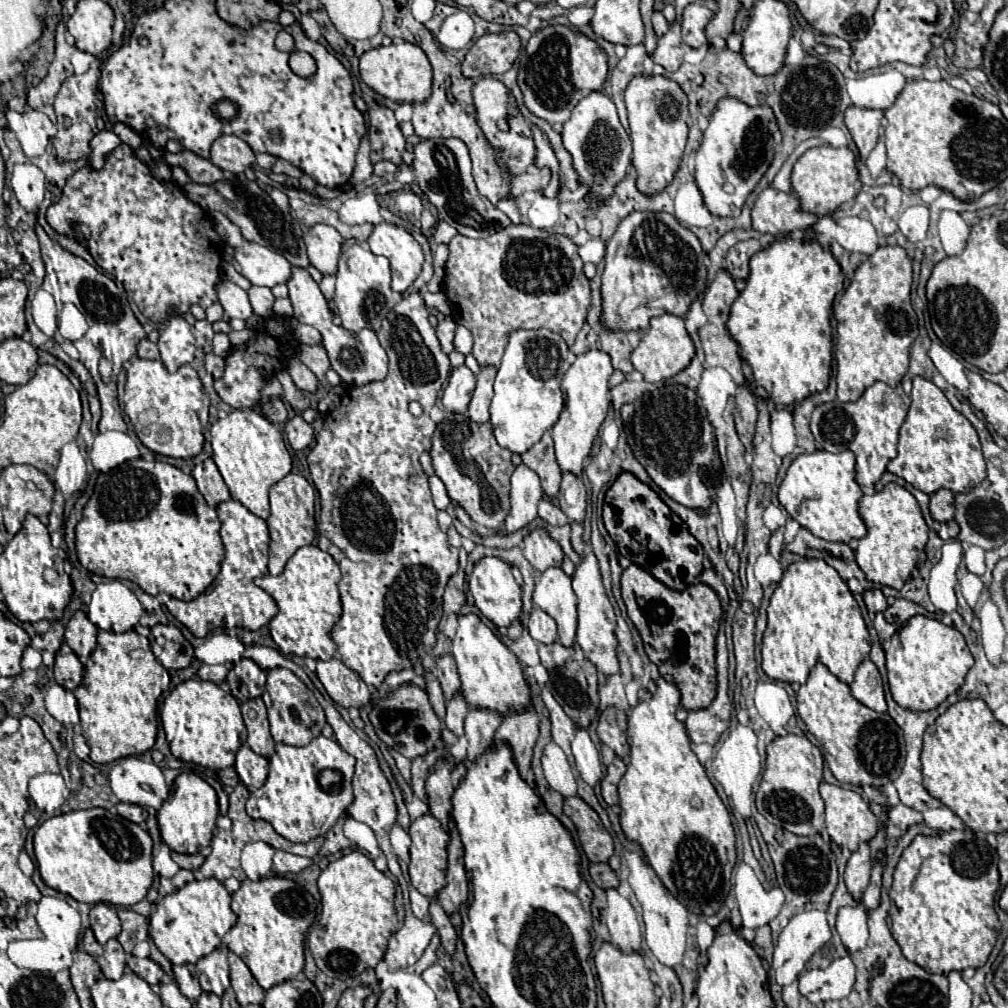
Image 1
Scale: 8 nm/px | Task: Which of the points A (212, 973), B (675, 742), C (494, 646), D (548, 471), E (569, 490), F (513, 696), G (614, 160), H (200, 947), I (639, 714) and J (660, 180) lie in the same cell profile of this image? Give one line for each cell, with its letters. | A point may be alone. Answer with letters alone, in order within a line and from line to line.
A
B I
C F
D
E
G
H
J

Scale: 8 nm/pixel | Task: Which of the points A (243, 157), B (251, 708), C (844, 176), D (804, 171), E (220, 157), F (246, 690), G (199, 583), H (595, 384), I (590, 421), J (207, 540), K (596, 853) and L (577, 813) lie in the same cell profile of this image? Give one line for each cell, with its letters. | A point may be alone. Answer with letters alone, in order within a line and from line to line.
A E
B
C D
F
G J
H I
K L

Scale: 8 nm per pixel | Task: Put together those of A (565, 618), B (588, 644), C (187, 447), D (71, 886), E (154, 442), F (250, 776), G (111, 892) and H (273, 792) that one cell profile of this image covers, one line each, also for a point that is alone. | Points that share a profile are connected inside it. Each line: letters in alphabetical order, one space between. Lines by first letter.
A
B
C E
D G
F
H

